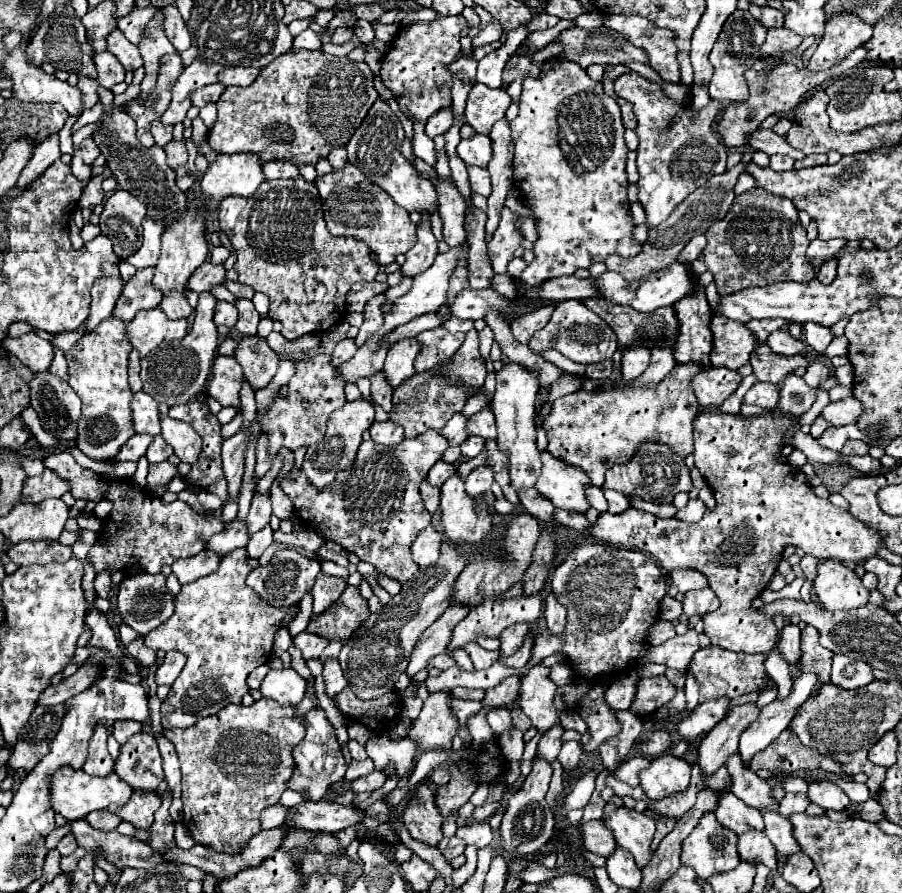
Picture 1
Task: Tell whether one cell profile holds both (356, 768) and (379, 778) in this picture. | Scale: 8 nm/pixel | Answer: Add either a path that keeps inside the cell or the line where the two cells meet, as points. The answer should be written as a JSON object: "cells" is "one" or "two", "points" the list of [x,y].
{"cells":"two","points":[[348,784],[350,782],[353,782],[355,779],[358,779],[359,777],[368,775],[370,772],[373,772],[374,770]]}

